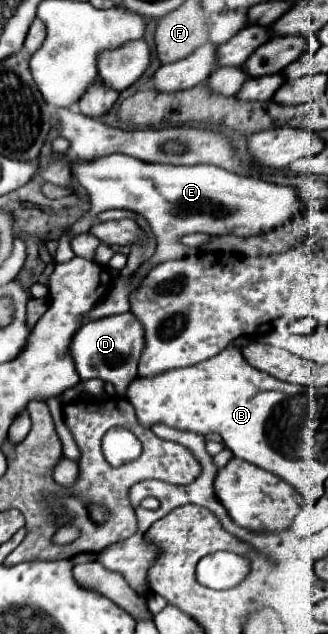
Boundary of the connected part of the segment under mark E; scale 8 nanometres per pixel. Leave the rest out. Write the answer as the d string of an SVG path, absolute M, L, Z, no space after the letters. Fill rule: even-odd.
M54 153L48 159L52 163L66 161L72 175L76 175L76 179L88 191L90 197L90 209L58 240L55 261L63 263L75 257L70 247L70 239L74 235L90 231L100 211L126 209L146 217L158 241L156 253L132 273L132 279L148 275L152 267L164 261L180 259L190 254L191 250L180 242L184 235L206 233L206 235L254 237L290 223L306 209L300 191L294 191L296 187L276 185L262 179L236 175L216 165L184 167L184 165L166 165L166 163L144 163L124 153L114 153L92 161L72 159L66 153Z

